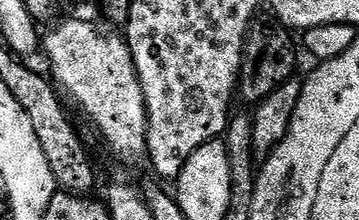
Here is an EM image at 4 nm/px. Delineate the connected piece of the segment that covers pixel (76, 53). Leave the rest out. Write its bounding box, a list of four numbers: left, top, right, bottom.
[42,20,148,164]

